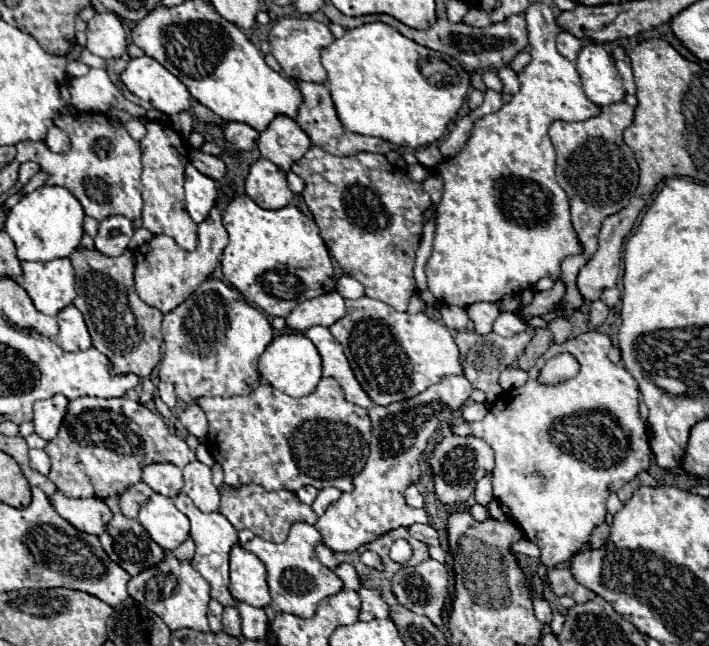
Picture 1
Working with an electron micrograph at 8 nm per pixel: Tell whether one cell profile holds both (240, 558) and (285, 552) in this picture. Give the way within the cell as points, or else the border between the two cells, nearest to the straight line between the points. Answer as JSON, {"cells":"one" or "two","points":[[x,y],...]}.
{"cells":"two","points":[[243,545],[243,548],[253,552],[266,568],[266,577],[271,597],[269,608]]}

